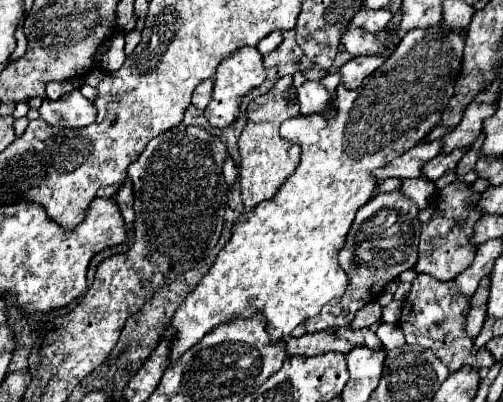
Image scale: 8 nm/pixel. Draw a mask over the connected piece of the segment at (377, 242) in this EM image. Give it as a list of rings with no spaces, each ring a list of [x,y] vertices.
[[[398,190],[390,194],[376,194],[366,206],[362,206],[350,226],[346,242],[338,252],[338,262],[348,276],[346,294],[328,302],[320,314],[308,318],[304,328],[308,334],[322,332],[326,328],[350,326],[352,318],[360,308],[374,300],[390,280],[396,280],[400,272],[414,266],[418,260],[418,238],[420,238],[420,220],[418,208],[412,200],[404,198]]]

